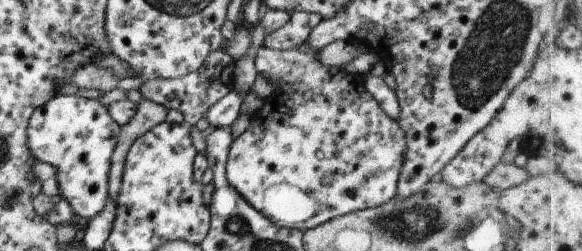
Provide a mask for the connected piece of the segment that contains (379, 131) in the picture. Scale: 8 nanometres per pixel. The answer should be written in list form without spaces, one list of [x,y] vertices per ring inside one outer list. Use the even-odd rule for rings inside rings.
[[[307,43],[283,51],[272,50],[262,46],[257,51],[257,55],[255,55],[254,64],[257,73],[273,83],[273,93],[275,95],[265,99],[261,110],[252,115],[249,127],[232,142],[226,163],[226,178],[229,181],[229,185],[237,189],[237,193],[249,205],[252,205],[259,213],[262,213],[269,221],[273,221],[281,229],[298,229],[304,232],[309,231],[309,229],[315,229],[315,227],[330,219],[383,205],[383,203],[387,203],[387,201],[396,196],[397,182],[401,175],[401,169],[403,169],[406,152],[405,133],[399,123],[393,121],[381,109],[375,98],[365,89],[362,76],[347,71],[323,68],[323,65],[317,61],[317,51],[311,49]],[[327,173],[332,174],[334,177],[329,185],[325,185],[322,182],[323,176]]]

